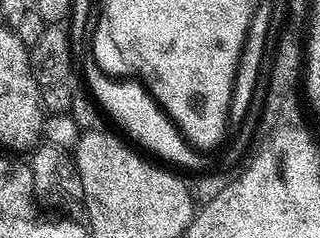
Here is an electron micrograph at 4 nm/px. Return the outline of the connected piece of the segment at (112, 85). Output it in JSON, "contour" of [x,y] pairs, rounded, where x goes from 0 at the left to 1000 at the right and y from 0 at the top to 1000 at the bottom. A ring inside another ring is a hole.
{"contour":[[[288,239],[269,244],[253,273],[253,290],[266,315],[266,345],[259,345],[263,370],[275,378],[294,424],[300,424],[313,471],[341,508],[344,500],[353,504],[369,525],[363,538],[419,613],[438,618],[456,647],[481,643],[481,651],[466,647],[481,664],[506,660],[506,668],[491,664],[506,681],[531,676],[531,685],[516,681],[531,697],[566,693],[566,710],[578,718],[588,718],[603,693],[628,693],[628,672],[619,672],[606,639],[591,639],[591,626],[578,622],[578,609],[569,609],[575,571],[566,563],[563,542],[503,462],[503,445],[494,441],[491,420],[469,399],[466,378],[438,340],[425,332],[369,332],[341,319],[338,307],[322,303],[303,256]]]}

